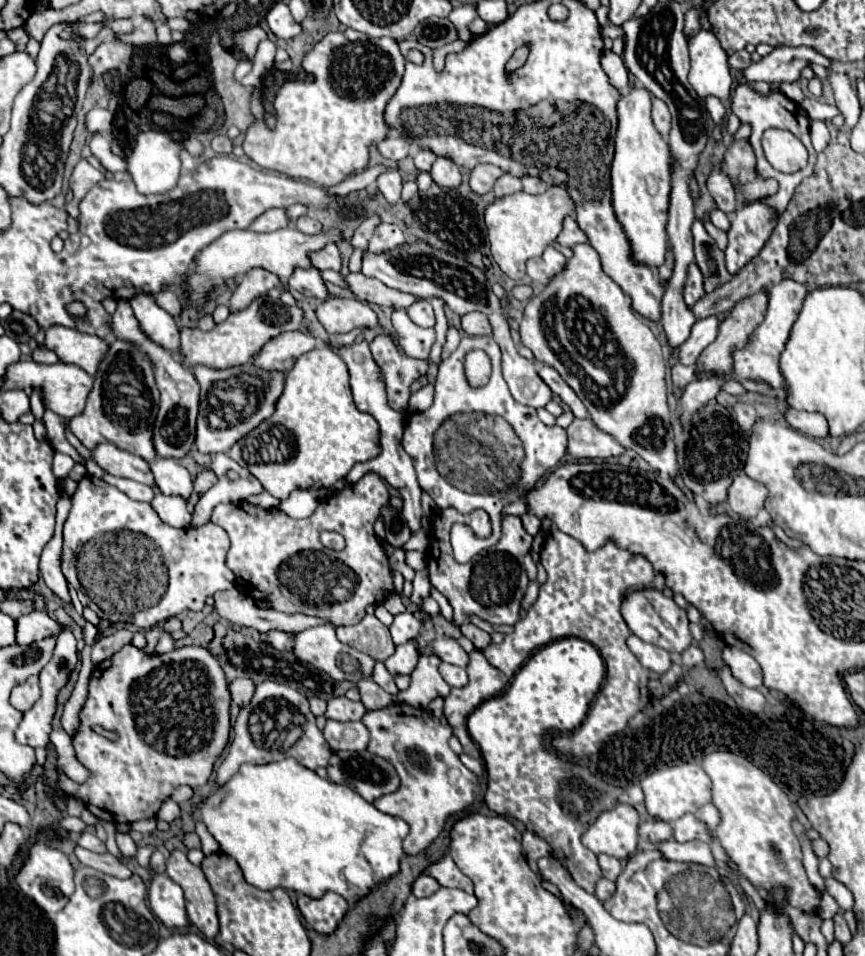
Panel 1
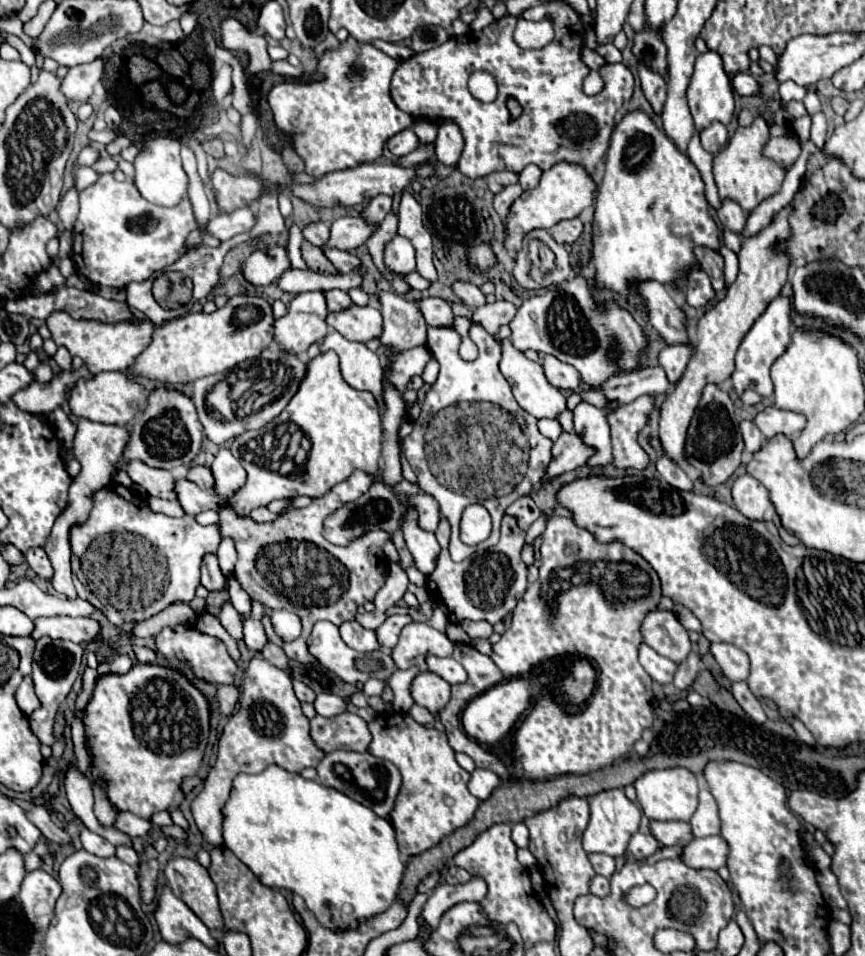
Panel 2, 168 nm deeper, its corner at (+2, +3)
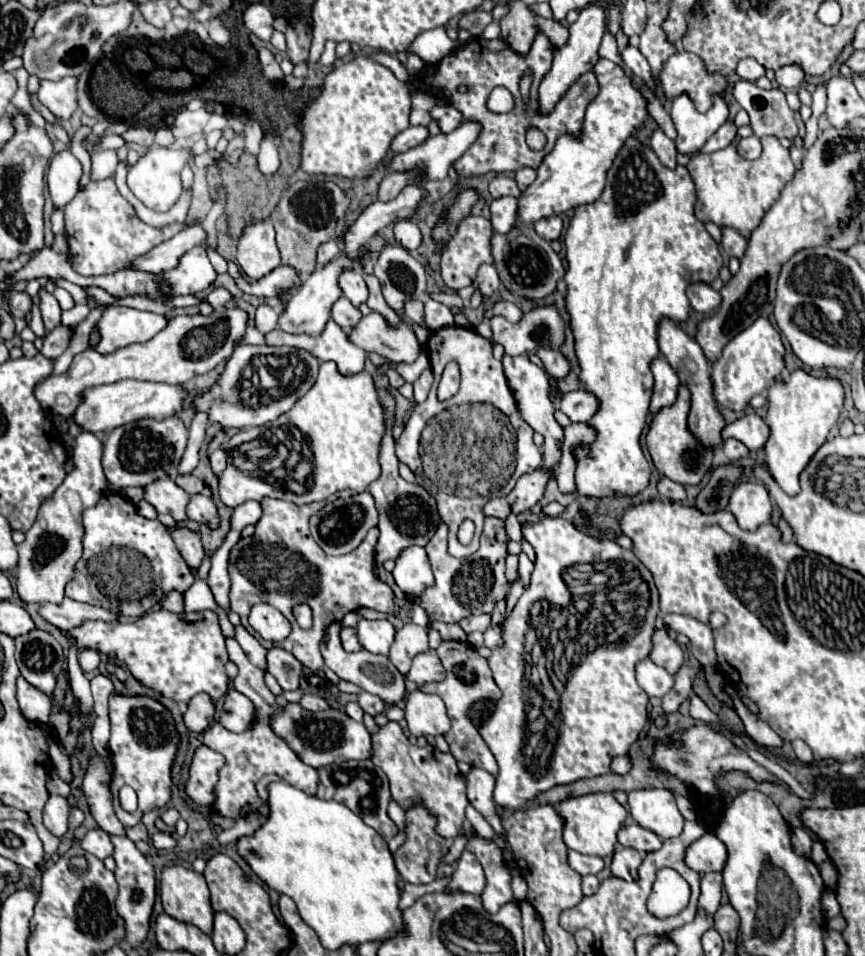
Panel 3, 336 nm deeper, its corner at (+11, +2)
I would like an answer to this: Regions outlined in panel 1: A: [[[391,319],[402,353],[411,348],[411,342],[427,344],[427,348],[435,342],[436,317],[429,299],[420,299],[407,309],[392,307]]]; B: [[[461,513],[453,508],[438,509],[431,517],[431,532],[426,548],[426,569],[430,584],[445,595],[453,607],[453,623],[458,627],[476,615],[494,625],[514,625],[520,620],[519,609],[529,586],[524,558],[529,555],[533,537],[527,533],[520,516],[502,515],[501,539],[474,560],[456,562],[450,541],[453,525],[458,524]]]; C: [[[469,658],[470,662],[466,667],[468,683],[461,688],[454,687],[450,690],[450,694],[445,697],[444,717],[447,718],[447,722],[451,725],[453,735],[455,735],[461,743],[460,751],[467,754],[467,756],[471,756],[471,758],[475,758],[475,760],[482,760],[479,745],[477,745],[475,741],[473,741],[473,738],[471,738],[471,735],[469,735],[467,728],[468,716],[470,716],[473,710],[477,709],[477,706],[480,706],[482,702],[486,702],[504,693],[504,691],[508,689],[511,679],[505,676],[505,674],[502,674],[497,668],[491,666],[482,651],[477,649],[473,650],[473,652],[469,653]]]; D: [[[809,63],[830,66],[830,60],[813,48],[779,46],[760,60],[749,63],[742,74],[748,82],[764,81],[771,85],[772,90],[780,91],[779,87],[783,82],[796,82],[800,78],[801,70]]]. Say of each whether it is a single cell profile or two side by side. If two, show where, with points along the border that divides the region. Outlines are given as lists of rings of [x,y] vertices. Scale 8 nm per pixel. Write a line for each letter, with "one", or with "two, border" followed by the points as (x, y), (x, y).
A: two, border (406, 309), (407, 315), (418, 325), (434, 327)
B: one
C: one
D: one

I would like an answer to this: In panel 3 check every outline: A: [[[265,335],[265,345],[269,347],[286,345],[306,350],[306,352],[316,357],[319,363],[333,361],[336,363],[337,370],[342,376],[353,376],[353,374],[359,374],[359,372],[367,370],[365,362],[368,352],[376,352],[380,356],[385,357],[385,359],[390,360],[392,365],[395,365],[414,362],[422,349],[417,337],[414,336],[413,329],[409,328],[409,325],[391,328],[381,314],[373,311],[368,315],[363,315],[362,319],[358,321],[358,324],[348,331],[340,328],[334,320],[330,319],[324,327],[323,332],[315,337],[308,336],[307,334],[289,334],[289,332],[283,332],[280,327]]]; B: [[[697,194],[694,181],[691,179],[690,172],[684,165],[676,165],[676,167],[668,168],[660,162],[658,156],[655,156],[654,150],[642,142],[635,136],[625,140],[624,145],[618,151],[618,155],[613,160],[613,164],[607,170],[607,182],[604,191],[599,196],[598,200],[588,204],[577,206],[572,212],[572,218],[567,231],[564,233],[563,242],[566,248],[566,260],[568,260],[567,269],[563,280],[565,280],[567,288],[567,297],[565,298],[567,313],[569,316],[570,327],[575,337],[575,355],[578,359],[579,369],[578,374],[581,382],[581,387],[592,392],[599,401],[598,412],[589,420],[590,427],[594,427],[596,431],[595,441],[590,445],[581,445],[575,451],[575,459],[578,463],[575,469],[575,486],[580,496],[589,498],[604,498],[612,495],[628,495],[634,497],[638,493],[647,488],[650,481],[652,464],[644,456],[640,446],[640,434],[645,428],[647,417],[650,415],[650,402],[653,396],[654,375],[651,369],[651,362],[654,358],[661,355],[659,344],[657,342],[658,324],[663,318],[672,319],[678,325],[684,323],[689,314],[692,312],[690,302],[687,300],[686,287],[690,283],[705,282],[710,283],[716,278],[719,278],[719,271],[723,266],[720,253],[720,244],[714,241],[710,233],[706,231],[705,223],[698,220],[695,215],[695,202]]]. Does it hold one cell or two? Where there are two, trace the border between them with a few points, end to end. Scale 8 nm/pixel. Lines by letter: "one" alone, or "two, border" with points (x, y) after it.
A: two, border (345, 331), (345, 335), (366, 353)
B: one

